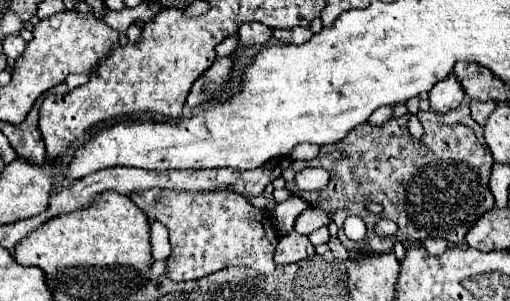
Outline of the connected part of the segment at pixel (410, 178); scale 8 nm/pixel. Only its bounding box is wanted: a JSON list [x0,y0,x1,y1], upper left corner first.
[282,101,494,251]

